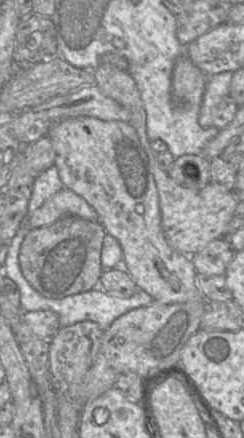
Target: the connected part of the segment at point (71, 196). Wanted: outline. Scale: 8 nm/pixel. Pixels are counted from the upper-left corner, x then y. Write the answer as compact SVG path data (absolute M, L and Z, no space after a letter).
M64 187L46 199L30 216L31 229L51 225L66 216L99 222L96 210L84 198Z

